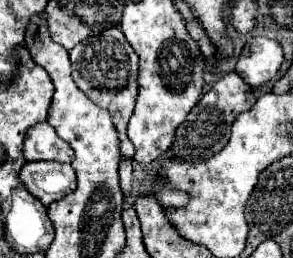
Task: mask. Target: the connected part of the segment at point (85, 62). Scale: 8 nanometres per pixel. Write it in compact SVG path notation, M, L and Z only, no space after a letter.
M112 26L104 30L104 34L98 34L96 38L86 38L84 42L76 44L70 50L70 62L72 62L72 78L78 84L78 88L94 104L110 112L114 128L118 130L122 156L134 158L134 146L126 136L126 126L138 96L138 54L126 42L122 30L118 26Z

